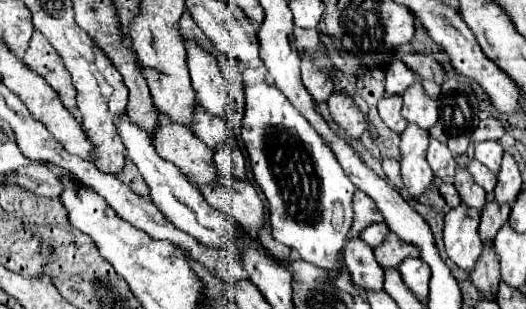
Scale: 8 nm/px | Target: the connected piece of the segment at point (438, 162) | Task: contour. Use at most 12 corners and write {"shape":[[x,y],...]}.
{"shape":[[430,140],[428,164],[438,178],[448,178],[456,170],[448,148]]}

